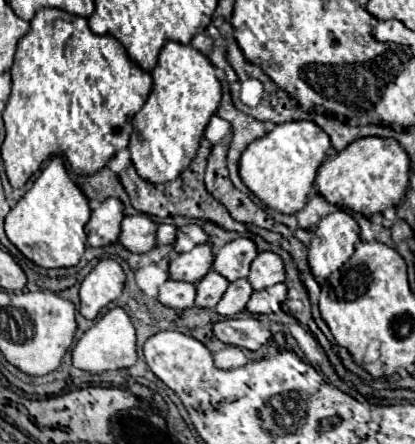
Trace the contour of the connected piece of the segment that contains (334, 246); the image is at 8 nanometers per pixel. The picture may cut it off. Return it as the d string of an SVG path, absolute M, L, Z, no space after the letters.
M336 210L322 218L314 228L308 252L312 274L316 278L328 278L332 272L340 270L354 254L354 244L358 240L360 228L348 212Z

